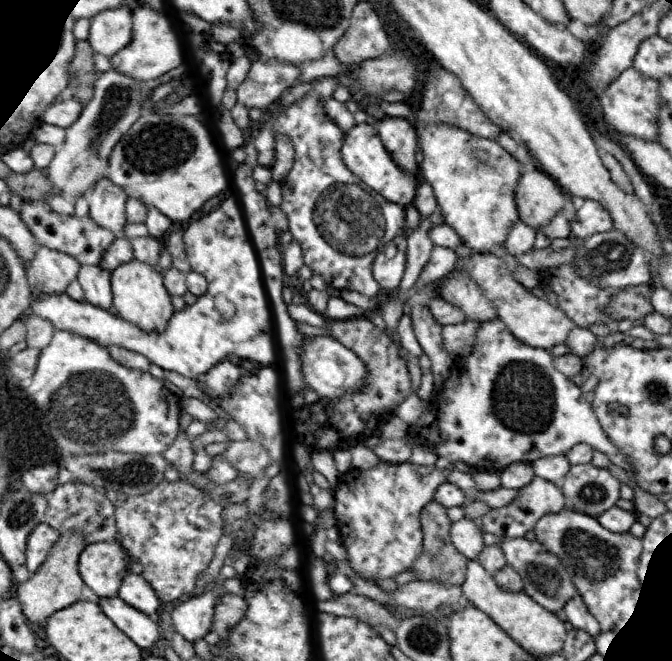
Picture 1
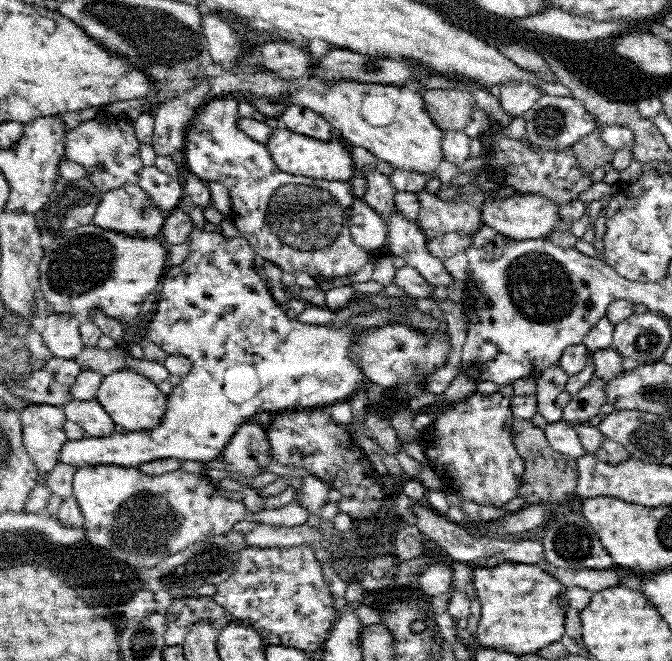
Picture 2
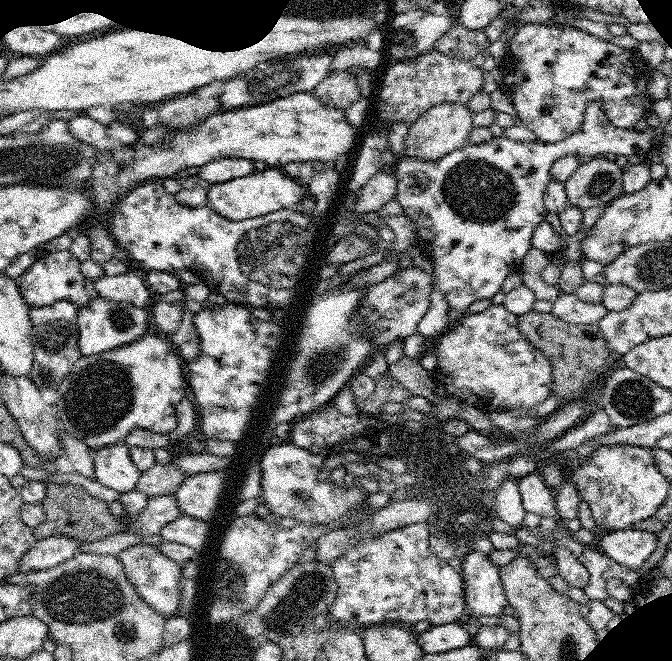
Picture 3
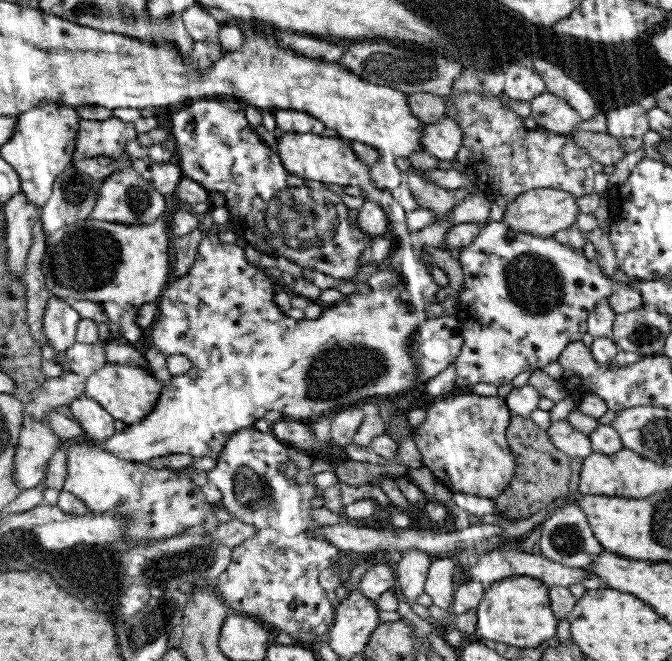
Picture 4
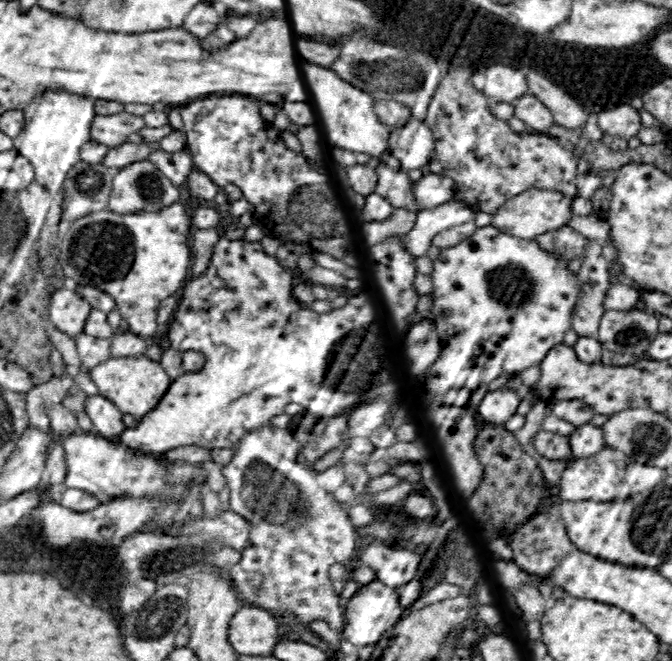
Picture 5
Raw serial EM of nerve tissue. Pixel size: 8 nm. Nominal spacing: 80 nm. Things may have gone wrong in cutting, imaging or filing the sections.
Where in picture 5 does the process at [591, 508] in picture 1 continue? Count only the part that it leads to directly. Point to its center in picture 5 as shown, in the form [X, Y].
[630, 332]

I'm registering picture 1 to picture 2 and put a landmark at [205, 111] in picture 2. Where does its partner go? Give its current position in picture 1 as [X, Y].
[306, 80]

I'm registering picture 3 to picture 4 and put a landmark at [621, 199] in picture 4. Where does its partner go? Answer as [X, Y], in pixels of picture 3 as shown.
[512, 75]

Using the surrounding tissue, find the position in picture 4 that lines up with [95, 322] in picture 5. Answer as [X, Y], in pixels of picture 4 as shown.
[82, 327]

